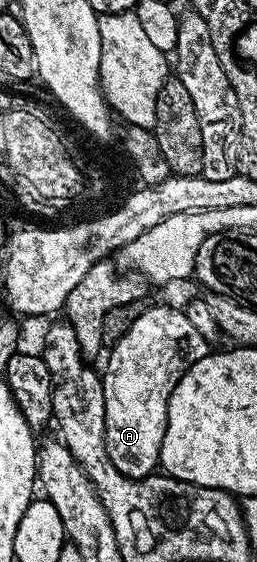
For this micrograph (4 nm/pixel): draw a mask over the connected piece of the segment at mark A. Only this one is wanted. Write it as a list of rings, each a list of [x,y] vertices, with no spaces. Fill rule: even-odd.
[[[150,305],[110,350],[101,374],[107,456],[128,478],[145,478],[161,461],[171,392],[195,363],[211,353],[211,344],[199,336],[184,309]]]

